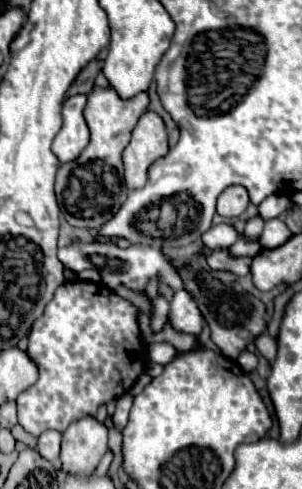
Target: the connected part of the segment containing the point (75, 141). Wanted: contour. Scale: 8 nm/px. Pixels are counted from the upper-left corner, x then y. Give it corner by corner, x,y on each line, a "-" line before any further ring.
73,95
63,103
63,125
53,139
53,153
61,163
73,161
89,143
89,129
83,119
87,95

